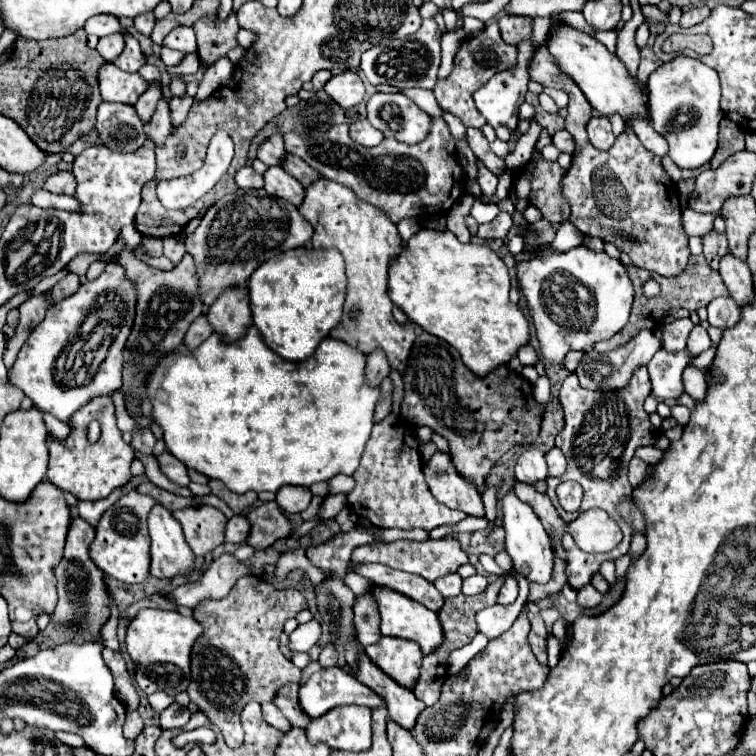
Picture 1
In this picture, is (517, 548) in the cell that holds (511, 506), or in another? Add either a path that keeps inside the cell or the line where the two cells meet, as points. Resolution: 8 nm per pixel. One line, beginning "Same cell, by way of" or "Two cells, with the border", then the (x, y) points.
Same cell, by way of (515, 549)

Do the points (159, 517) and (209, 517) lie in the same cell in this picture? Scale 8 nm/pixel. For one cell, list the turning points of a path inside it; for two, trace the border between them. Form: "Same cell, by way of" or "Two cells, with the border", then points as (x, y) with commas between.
Two cells, with the border (175, 514), (176, 518), (178, 519), (178, 522), (180, 522), (180, 524), (182, 525), (186, 542), (194, 551), (195, 557)

